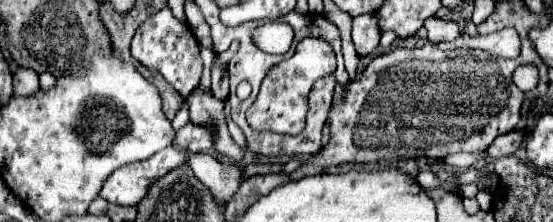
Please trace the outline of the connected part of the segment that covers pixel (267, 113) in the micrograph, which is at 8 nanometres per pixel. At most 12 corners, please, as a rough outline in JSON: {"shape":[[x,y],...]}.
{"shape":[[306,38],[264,78],[246,112],[254,130],[298,134],[308,92],[336,70],[328,42]]}

